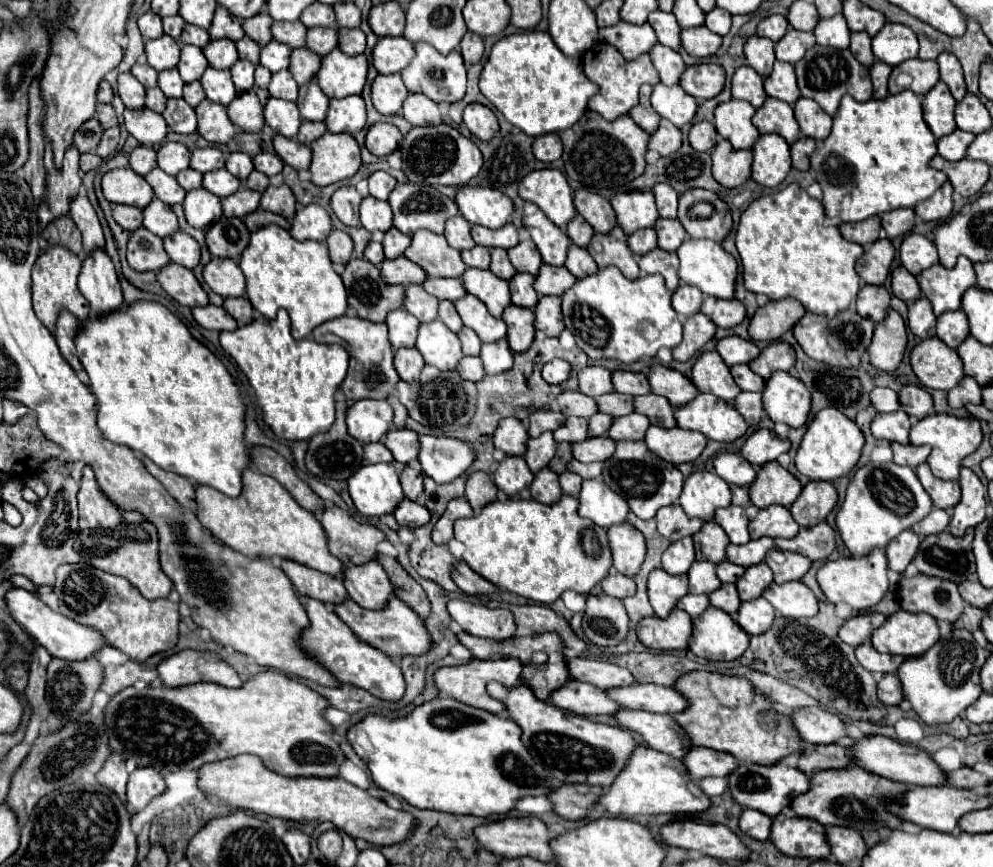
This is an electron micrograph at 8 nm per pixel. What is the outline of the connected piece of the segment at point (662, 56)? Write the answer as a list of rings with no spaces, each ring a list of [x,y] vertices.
[[[655,45],[651,49],[651,61],[655,65],[655,69],[659,71],[659,77],[661,77],[661,83],[663,85],[677,85],[679,83],[679,77],[683,73],[683,69],[687,67],[685,61],[681,59],[681,55],[669,47],[663,47],[663,45]]]

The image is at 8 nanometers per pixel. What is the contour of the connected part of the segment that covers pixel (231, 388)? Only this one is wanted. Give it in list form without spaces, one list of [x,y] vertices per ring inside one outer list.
[[[135,301],[125,309],[79,321],[75,347],[97,397],[97,427],[105,439],[127,445],[161,469],[195,479],[229,497],[241,493],[241,471],[251,465],[243,441],[245,405],[225,365],[189,333],[177,315],[157,301]]]

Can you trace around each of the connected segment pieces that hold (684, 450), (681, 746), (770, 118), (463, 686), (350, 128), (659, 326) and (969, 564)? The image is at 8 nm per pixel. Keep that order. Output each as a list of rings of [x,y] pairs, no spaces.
[[[649,427],[645,435],[645,443],[663,461],[671,465],[681,465],[695,461],[703,453],[707,439],[701,433],[685,431],[679,427],[673,429]]]
[[[621,709],[611,717],[617,721],[619,727],[639,733],[651,749],[657,749],[661,753],[681,759],[689,747],[687,735],[683,733],[683,729],[679,729],[679,725],[671,719],[671,715]]]
[[[767,99],[763,107],[755,111],[753,125],[759,129],[759,133],[777,133],[781,135],[789,145],[793,145],[801,137],[801,129],[795,121],[793,107],[779,99]]]
[[[471,659],[469,663],[463,663],[463,665],[453,665],[453,667],[441,667],[433,673],[433,681],[439,689],[441,695],[447,695],[451,699],[457,699],[465,705],[471,705],[471,707],[479,707],[479,709],[485,709],[485,711],[491,711],[491,713],[505,713],[505,707],[501,701],[497,699],[491,699],[485,691],[485,685],[489,681],[499,681],[503,683],[505,687],[513,687],[519,683],[519,675],[521,675],[521,663],[517,659],[495,659],[495,661],[483,661],[483,659]]]
[[[361,95],[347,99],[331,99],[325,125],[331,133],[355,135],[367,125],[367,107]]]
[[[615,267],[599,269],[595,275],[579,279],[563,297],[563,317],[565,327],[575,335],[579,349],[583,349],[591,359],[619,359],[623,363],[635,363],[643,357],[655,357],[661,347],[673,349],[679,345],[683,337],[683,323],[681,317],[671,307],[671,293],[665,287],[663,277],[659,275],[645,275],[635,281],[629,281],[619,273]]]
[[[967,529],[963,537],[951,533],[927,535],[921,541],[919,553],[913,563],[919,573],[929,577],[941,577],[949,581],[967,581],[975,577],[975,557],[971,551],[973,529]]]

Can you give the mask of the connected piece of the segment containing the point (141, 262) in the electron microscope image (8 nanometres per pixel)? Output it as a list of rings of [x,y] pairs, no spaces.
[[[139,227],[131,233],[127,243],[127,261],[135,271],[153,273],[157,273],[157,269],[163,269],[163,265],[171,263],[167,251],[163,249],[163,241],[145,227]]]

